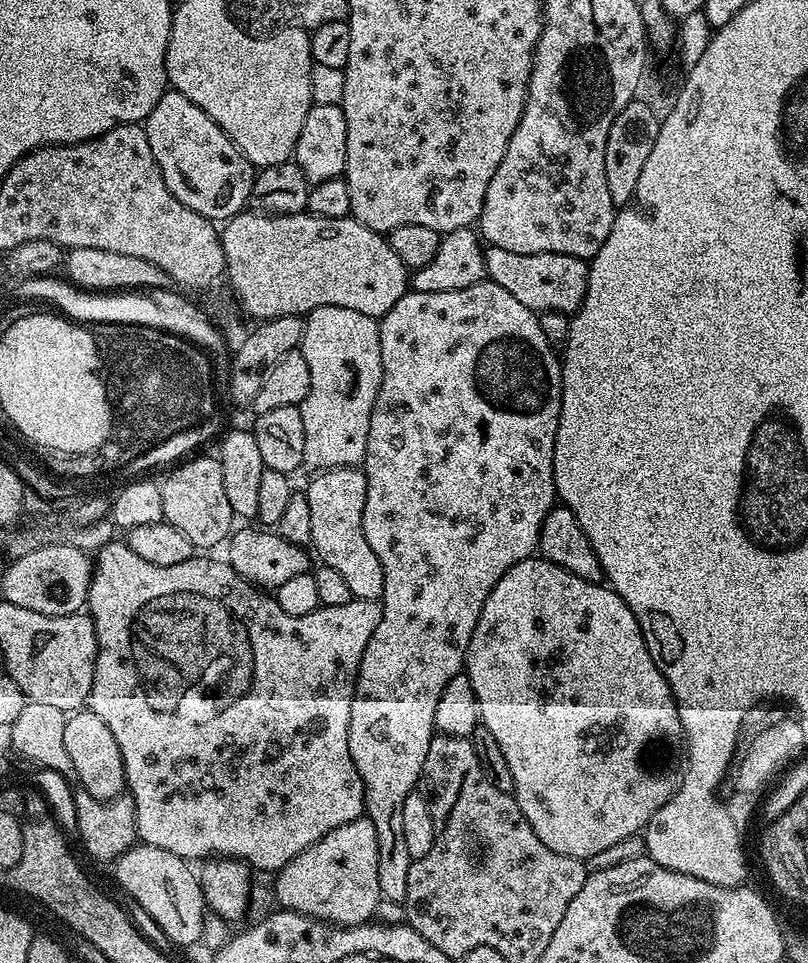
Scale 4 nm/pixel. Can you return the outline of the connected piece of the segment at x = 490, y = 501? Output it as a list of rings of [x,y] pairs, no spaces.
[[[487,278],[462,290],[409,290],[402,298],[398,298],[398,302],[394,302],[391,310],[379,321],[379,325],[384,369],[378,398],[370,414],[370,434],[366,438],[366,454],[362,465],[363,474],[368,479],[366,506],[362,510],[362,530],[366,534],[366,542],[370,542],[370,550],[374,550],[374,554],[378,554],[378,562],[382,562],[384,595],[380,605],[382,618],[378,622],[378,630],[374,630],[374,634],[370,634],[370,642],[366,642],[366,650],[362,654],[362,662],[356,675],[356,696],[352,699],[348,733],[350,758],[354,758],[354,766],[358,766],[358,774],[364,783],[366,818],[374,822],[374,830],[378,830],[380,895],[395,904],[403,904],[406,898],[406,877],[410,874],[413,859],[406,850],[402,831],[402,802],[406,802],[408,795],[417,791],[421,783],[426,750],[430,750],[430,742],[436,732],[434,710],[438,710],[438,698],[442,698],[446,682],[461,675],[465,667],[470,638],[474,634],[474,626],[478,626],[478,614],[482,614],[482,606],[486,606],[486,598],[490,598],[490,590],[494,590],[498,578],[502,578],[502,574],[506,574],[510,566],[529,559],[539,549],[542,522],[558,500],[554,486],[554,446],[562,406],[562,360],[557,349],[556,352],[552,349],[555,348],[553,341],[542,334],[539,315],[522,306],[522,302],[514,298],[514,294],[508,293],[505,288],[493,284]]]

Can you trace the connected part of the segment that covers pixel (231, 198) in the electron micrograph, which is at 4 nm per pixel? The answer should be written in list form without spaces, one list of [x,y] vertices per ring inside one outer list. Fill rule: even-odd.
[[[166,90],[142,127],[162,178],[178,202],[213,222],[227,222],[245,211],[252,198],[254,165],[236,149],[235,142],[212,121],[210,114],[194,106],[181,92]]]

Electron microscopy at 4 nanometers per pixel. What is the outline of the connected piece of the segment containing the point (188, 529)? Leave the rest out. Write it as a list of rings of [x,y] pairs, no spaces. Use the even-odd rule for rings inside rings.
[[[199,456],[185,459],[179,466],[173,467],[173,472],[159,487],[164,520],[182,530],[182,534],[190,538],[193,549],[208,550],[204,548],[216,548],[220,543],[221,547],[229,539],[234,528],[234,517],[230,501],[226,498],[226,489],[222,486],[222,466],[219,459]]]

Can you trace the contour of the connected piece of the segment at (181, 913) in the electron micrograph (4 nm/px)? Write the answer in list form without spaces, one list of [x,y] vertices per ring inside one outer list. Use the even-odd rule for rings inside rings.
[[[137,843],[114,862],[116,880],[124,892],[176,944],[201,943],[206,923],[206,905],[197,869],[178,854],[153,844]]]

